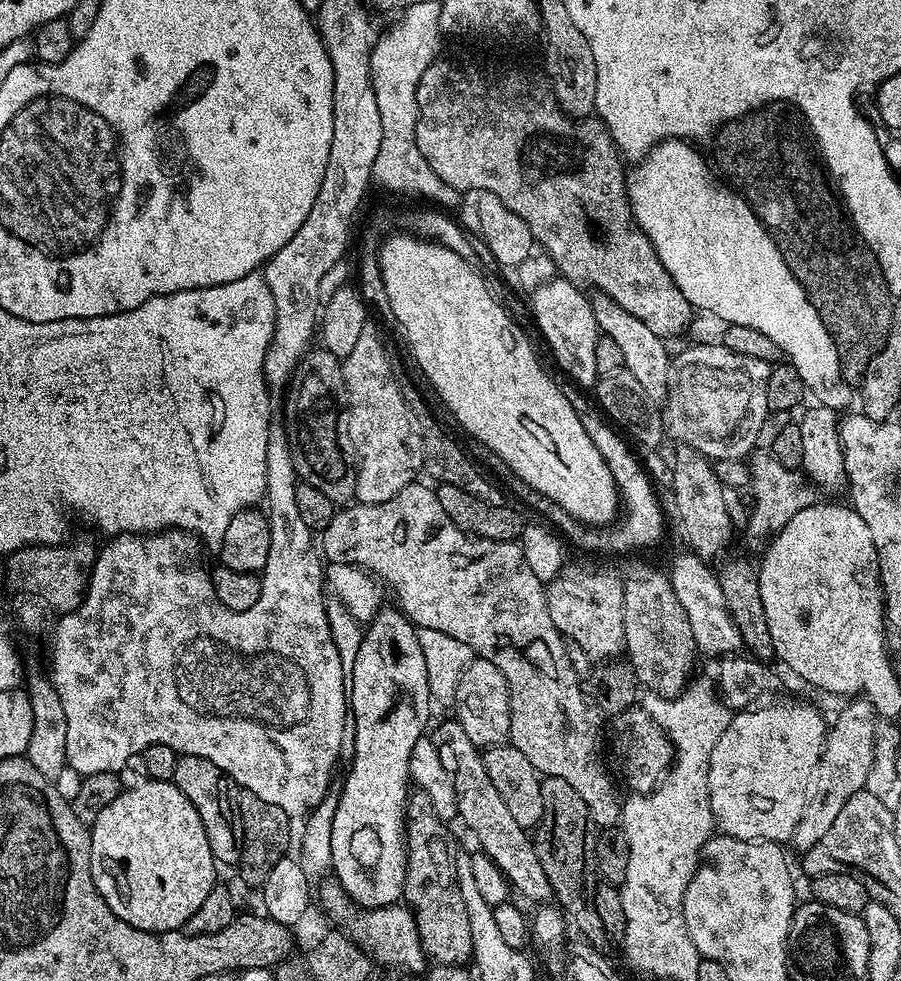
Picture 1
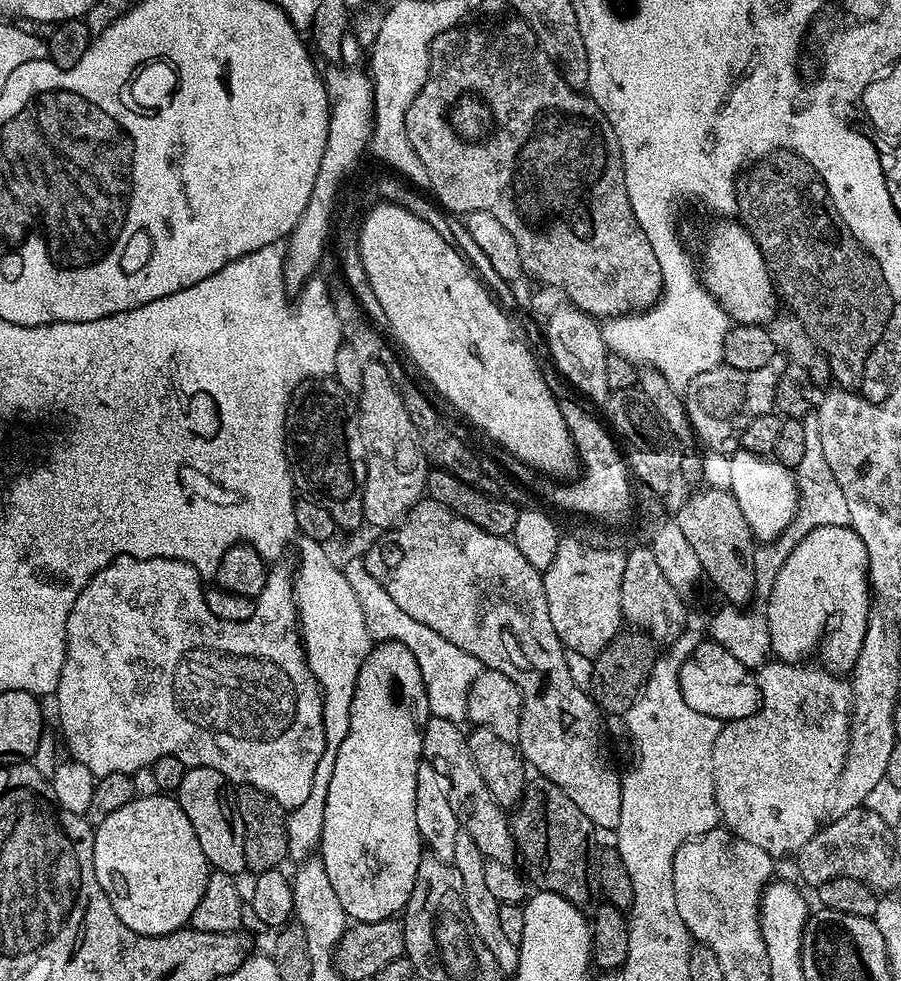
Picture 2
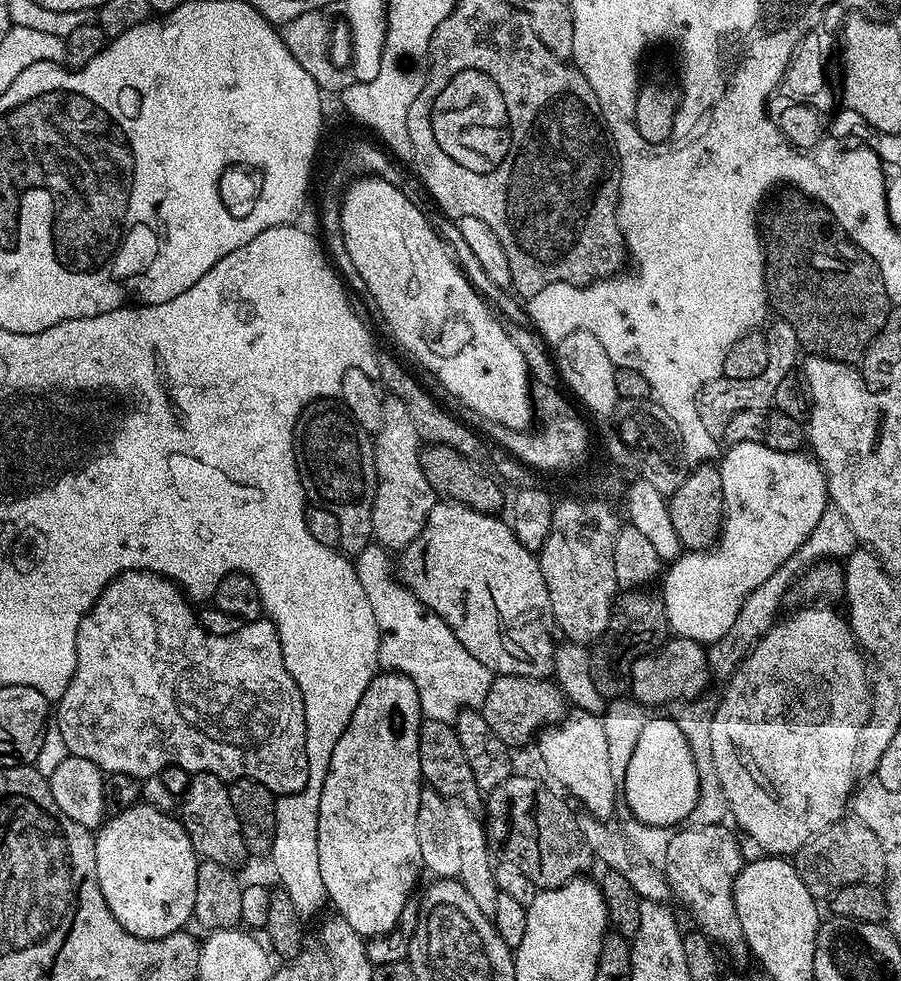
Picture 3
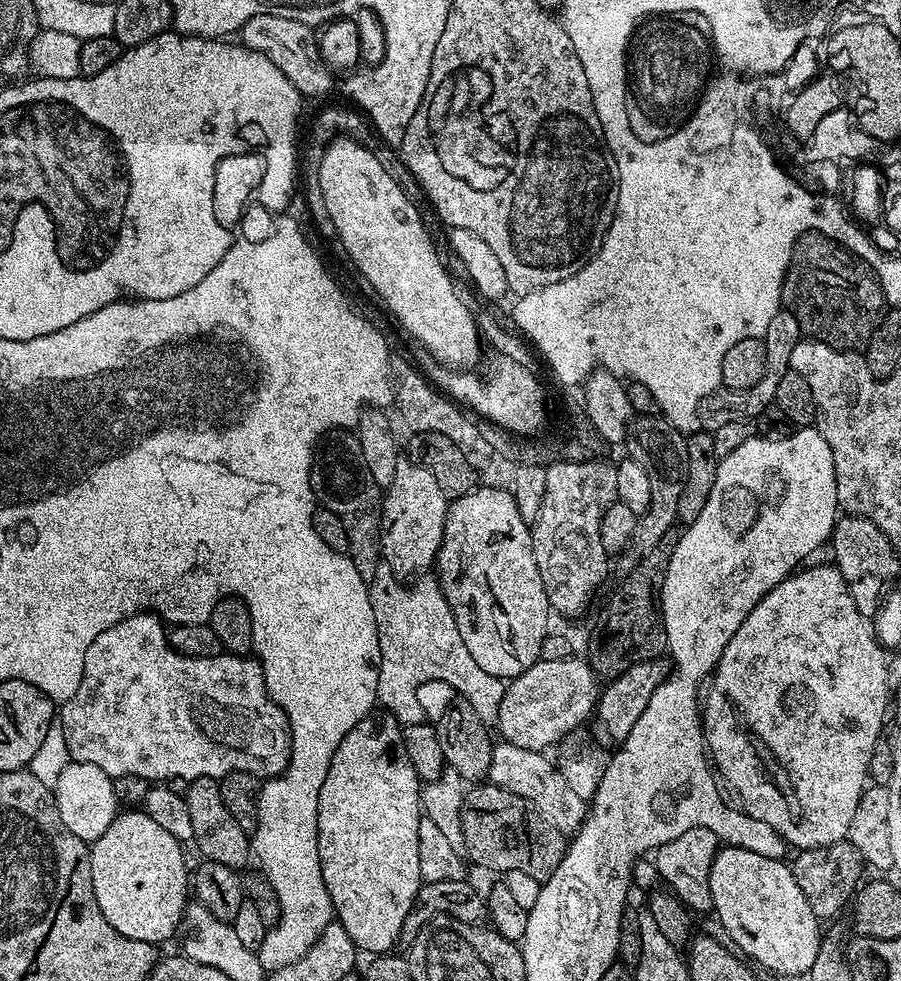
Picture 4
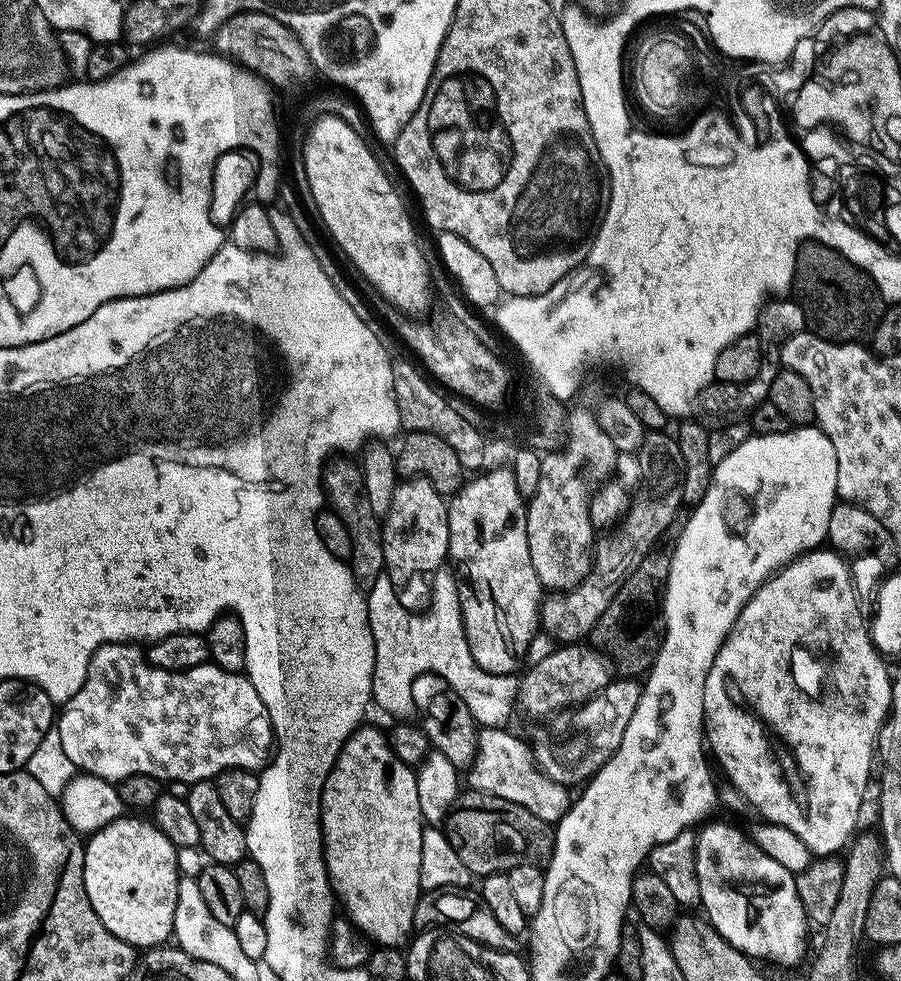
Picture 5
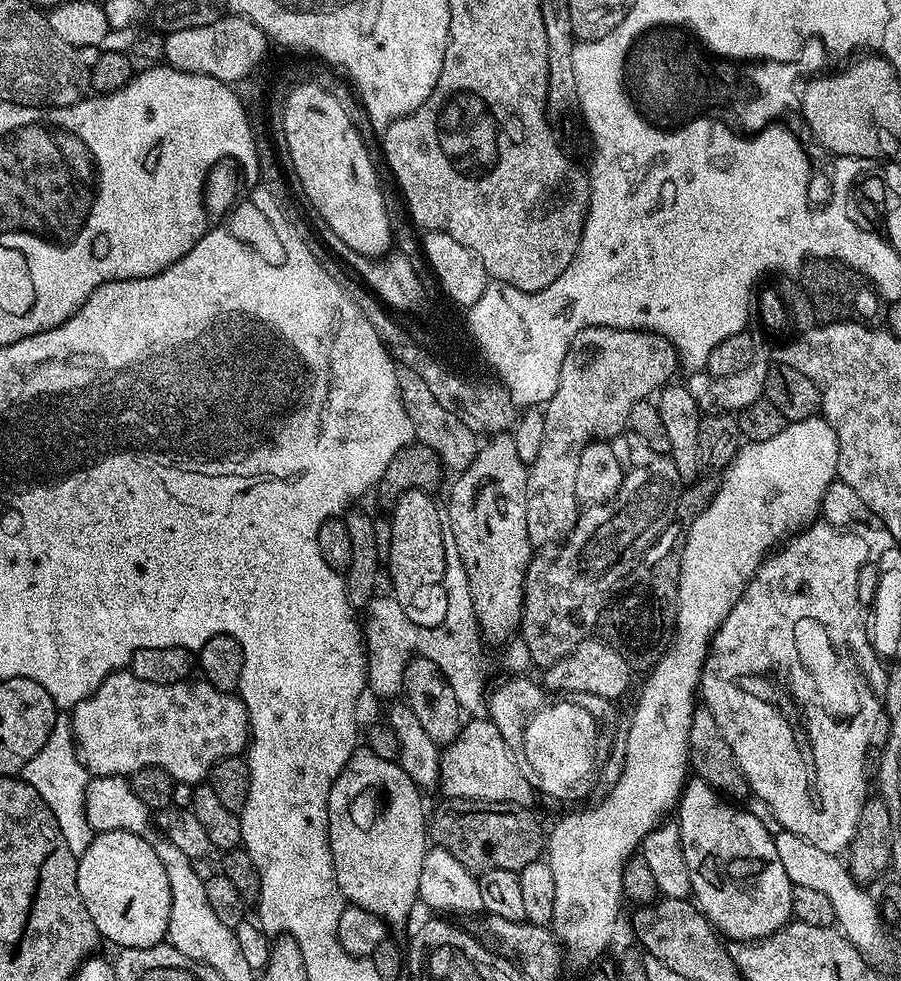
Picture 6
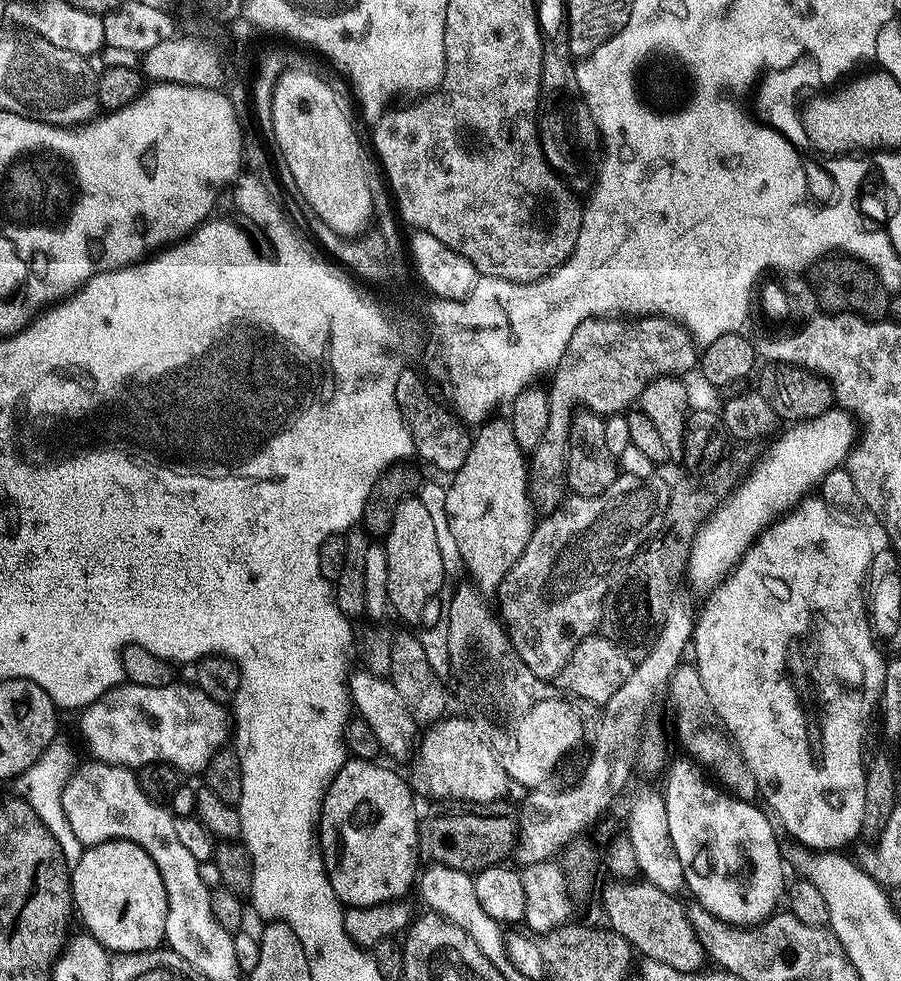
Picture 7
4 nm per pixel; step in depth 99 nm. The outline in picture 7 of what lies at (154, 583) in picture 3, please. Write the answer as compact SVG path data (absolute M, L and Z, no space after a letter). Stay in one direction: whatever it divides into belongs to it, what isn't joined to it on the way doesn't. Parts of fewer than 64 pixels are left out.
M124 682L93 700L80 720L80 732L91 755L133 770L145 764L173 764L181 774L203 773L210 758L229 743L230 716L224 713L225 705L188 684L138 686Z

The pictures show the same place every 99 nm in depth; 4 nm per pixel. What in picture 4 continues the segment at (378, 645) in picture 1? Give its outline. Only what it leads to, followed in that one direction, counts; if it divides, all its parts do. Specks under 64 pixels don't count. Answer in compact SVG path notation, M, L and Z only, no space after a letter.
M387 710L360 720L358 726L342 738L330 762L330 770L326 770L322 794L318 794L318 858L322 878L332 899L335 919L346 926L346 934L350 934L357 949L367 954L388 954L395 949L392 947L400 944L406 914L416 907L416 895L422 887L418 858L422 781L414 766L410 766L403 743L392 744L392 724L394 717Z

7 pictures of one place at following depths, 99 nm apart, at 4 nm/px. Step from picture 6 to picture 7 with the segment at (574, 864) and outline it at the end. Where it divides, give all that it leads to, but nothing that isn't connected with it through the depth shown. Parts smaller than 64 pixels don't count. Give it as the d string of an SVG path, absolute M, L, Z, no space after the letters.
M839 406L829 408L813 420L793 423L789 428L792 428L789 432L781 431L771 441L772 449L757 459L736 491L698 530L690 550L688 574L703 590L715 588L728 575L766 525L794 508L830 470L841 467L858 440L853 413Z

